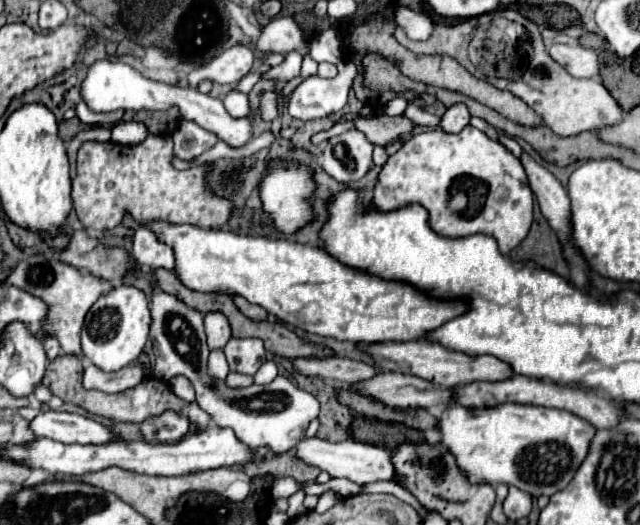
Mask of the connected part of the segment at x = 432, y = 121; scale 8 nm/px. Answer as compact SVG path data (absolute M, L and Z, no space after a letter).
M409 103L407 109L405 109L405 117L415 123L415 125L427 125L427 127L437 127L439 123L439 117L437 115L431 115L427 111L423 111L421 107L417 107L415 103Z

